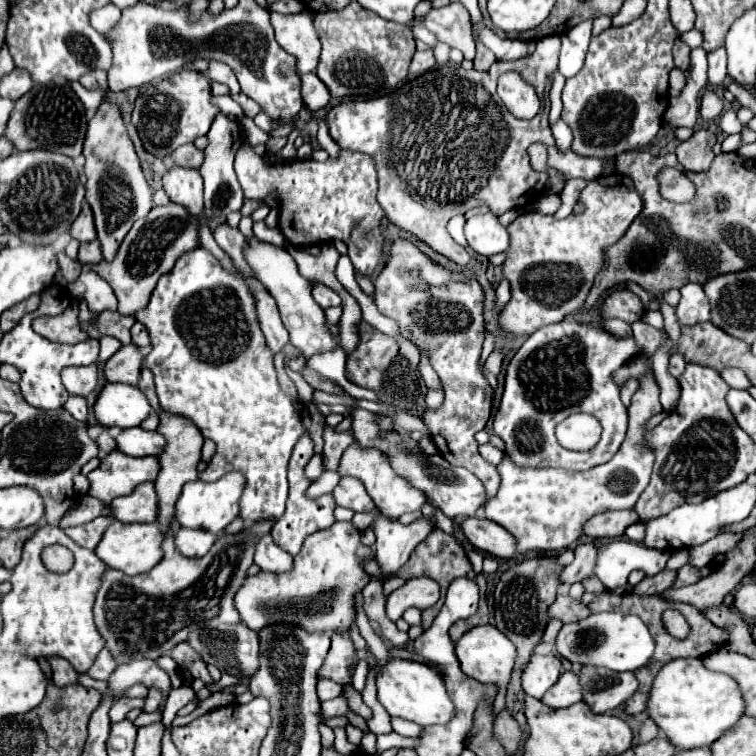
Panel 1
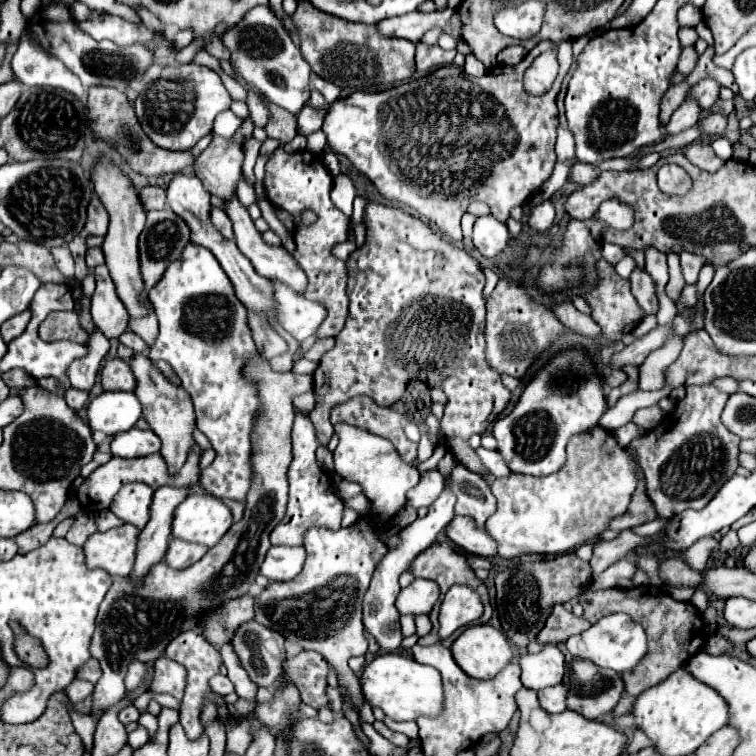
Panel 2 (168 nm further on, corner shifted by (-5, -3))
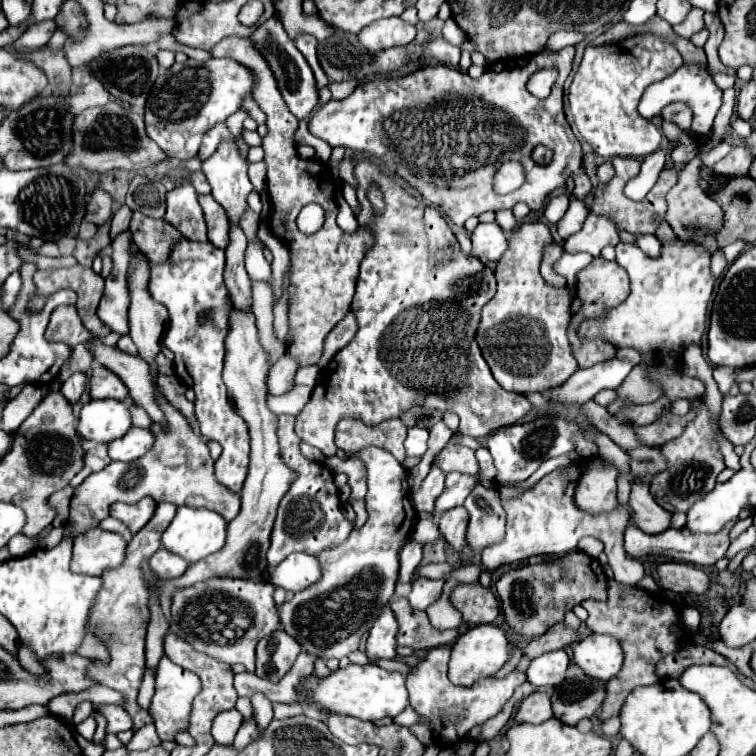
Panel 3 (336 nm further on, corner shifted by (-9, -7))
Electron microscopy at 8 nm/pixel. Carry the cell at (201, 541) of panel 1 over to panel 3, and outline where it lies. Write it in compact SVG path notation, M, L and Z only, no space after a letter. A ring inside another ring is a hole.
M160 548L150 558L150 568L156 572L158 578L178 578L188 568L188 562L184 558L178 558L176 554L170 554L166 548Z

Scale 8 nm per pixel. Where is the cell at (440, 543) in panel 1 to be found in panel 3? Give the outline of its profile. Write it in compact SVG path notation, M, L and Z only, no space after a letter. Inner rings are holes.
M458 584L450 592L452 606L462 614L462 622L468 626L490 624L498 616L498 600L496 596L478 584Z

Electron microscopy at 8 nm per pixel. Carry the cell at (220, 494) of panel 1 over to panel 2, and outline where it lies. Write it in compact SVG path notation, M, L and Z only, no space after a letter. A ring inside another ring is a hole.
M190 494L176 510L172 520L172 536L198 542L212 548L232 526L232 514L214 496L194 496Z

